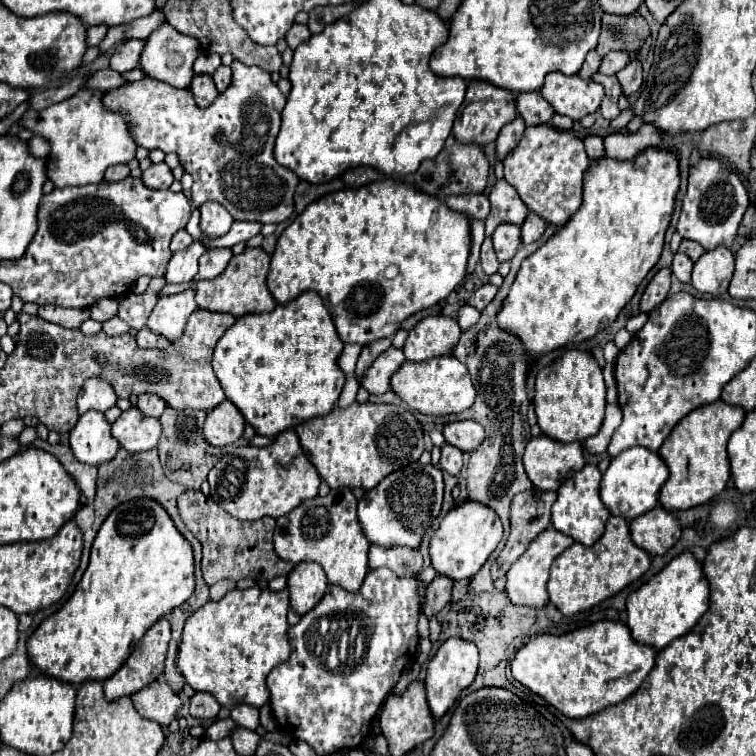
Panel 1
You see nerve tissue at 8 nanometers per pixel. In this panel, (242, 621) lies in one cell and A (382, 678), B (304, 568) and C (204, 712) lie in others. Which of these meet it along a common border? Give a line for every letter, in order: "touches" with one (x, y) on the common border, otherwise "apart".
A: touches (278, 664)
B: touches (289, 597)
C: touches (211, 694)

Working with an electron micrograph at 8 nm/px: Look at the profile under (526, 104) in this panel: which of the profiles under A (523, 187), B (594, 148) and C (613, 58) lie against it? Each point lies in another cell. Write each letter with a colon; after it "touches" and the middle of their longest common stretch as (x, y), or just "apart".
A: touches (537, 124)
B: apart
C: apart

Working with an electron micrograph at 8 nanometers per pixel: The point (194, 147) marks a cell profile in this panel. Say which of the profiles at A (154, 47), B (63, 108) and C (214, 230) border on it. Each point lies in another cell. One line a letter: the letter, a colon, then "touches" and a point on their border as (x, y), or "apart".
A: touches (167, 83)
B: touches (125, 119)
C: touches (220, 204)

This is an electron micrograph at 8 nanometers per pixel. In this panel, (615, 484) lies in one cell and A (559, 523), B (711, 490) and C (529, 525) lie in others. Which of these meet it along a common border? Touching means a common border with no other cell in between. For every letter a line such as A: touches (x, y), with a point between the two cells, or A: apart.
A: touches (600, 497)
B: touches (667, 476)
C: apart

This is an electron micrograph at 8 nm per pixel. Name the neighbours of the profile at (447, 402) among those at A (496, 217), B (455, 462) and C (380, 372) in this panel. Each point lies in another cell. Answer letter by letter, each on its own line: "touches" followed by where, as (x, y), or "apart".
A: apart
B: apart
C: touches (394, 373)

